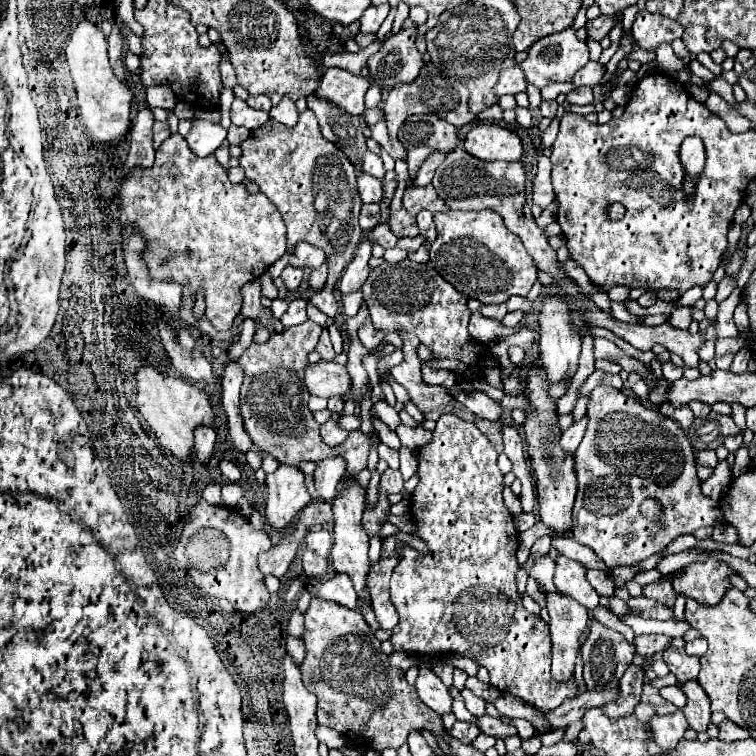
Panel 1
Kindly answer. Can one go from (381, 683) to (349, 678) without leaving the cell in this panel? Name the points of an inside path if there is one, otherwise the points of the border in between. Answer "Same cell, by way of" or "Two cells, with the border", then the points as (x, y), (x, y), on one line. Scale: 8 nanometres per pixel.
Same cell, by way of (367, 669)

